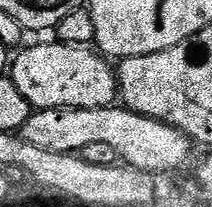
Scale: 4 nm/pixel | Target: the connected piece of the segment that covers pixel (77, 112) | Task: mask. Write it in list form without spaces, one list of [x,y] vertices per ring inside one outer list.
[[[120,106],[110,108],[42,108],[33,111],[32,116],[27,120],[22,129],[22,135],[30,146],[38,146],[38,150],[47,152],[66,152],[69,154],[79,153],[82,146],[90,142],[106,142],[106,146],[116,151],[117,157],[127,167],[138,168],[142,172],[154,172],[157,174],[168,174],[171,168],[180,168],[189,163],[188,147],[190,141],[184,133],[168,124],[157,120],[151,120],[145,116],[139,116],[136,112],[130,112]]]

